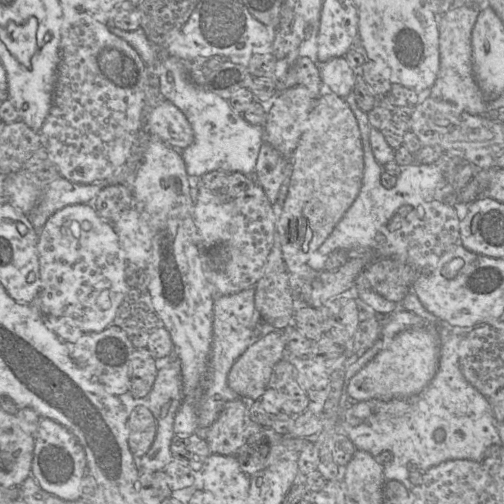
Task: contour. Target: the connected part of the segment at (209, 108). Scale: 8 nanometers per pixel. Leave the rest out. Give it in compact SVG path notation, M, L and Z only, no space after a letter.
M159 51L159 62L157 62L157 75L160 80L160 91L164 99L171 102L173 105L175 105L182 113L185 115L189 123L191 124L191 127L194 132L194 141L193 143L187 147L184 150L179 150L181 152L182 158L184 160L186 171L189 176L192 177L201 177L206 173L216 171L216 170L222 170L225 172L240 172L243 173L246 176L252 176L254 179L254 172L256 169L256 163L257 158L259 155L259 151L261 149L261 146L264 142L264 127L262 126L254 126L249 123L247 123L241 116L239 116L230 106L228 100L222 99L221 97L209 92L206 89L203 89L202 87L197 86L190 78L189 72L188 72L188 66L181 60L179 60L176 57L170 56L168 54L161 55L161 51Z

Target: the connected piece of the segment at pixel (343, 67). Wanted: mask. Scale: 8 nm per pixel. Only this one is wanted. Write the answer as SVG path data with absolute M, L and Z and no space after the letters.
M345 56L334 57L318 65L326 89L344 99L353 91L355 70Z

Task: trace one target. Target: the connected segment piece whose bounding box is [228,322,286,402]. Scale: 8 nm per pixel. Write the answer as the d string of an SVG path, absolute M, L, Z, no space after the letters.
M260 322L259 336L236 360L228 373L228 385L239 398L247 402L259 401L265 392L275 365L285 358L285 332L283 331L274 330Z

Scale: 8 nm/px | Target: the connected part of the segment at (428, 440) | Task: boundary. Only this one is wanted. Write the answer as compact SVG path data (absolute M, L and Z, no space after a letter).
M398 307L398 311L381 325L380 336L355 363L350 365L344 379L344 390L340 398L342 418L340 432L344 433L357 450L363 450L374 457L384 451L391 452L383 463L386 481L397 480L409 491L415 486L409 480L408 465L414 464L427 471L442 462L467 459L483 462L486 450L491 445L502 445L497 422L488 398L483 396L464 377L459 363L459 344L464 335L450 331L451 325L437 323L439 336L439 360L435 376L420 393L407 398L388 401L371 399L351 401L347 392L350 379L369 363L396 336L410 328L423 327L427 323L413 312Z

